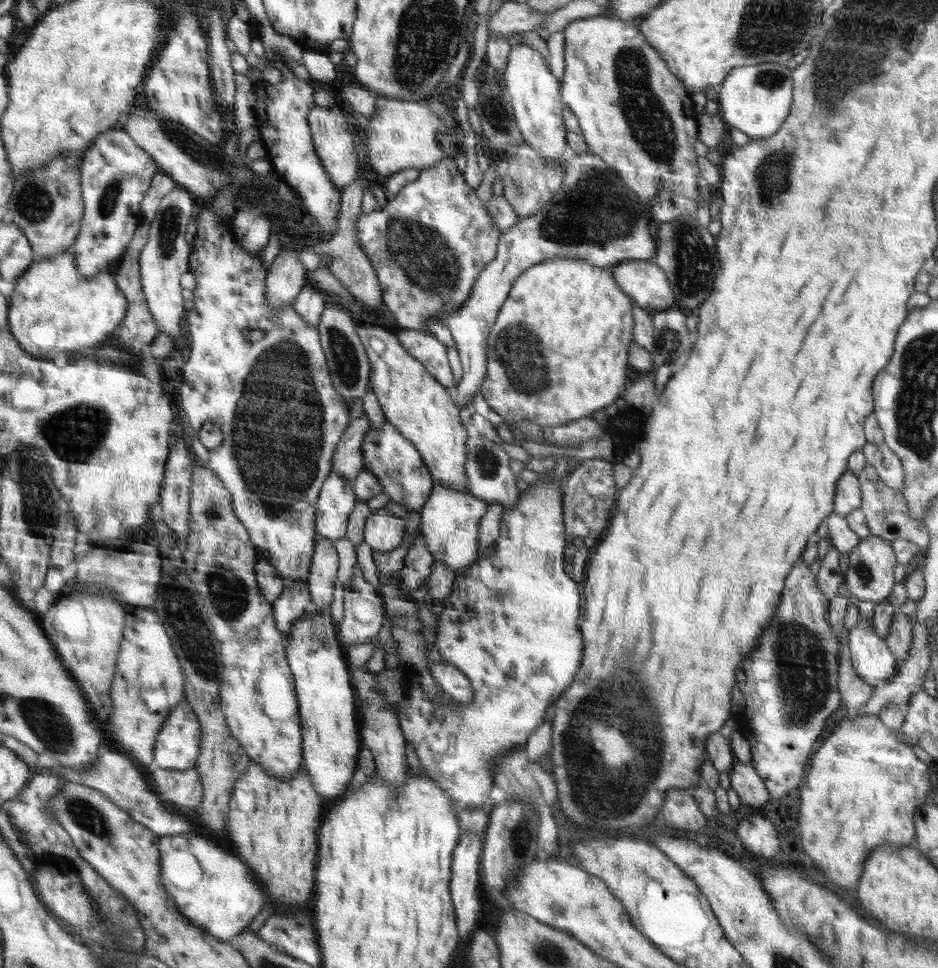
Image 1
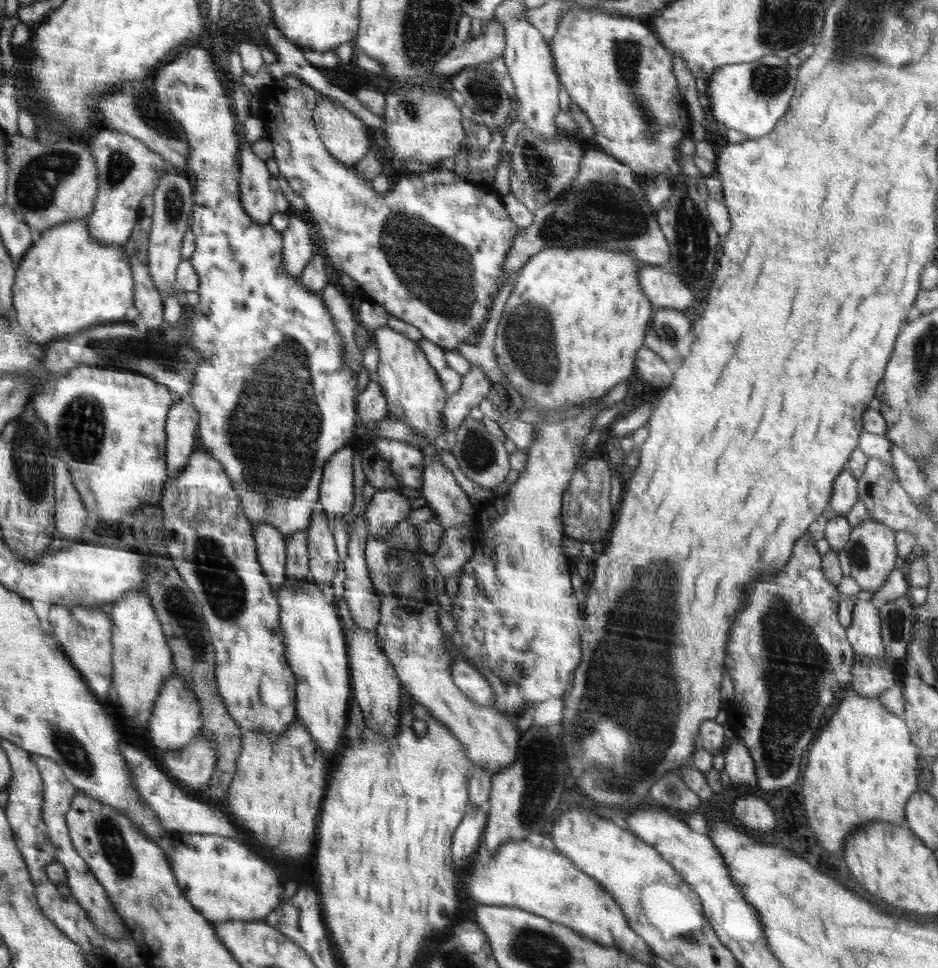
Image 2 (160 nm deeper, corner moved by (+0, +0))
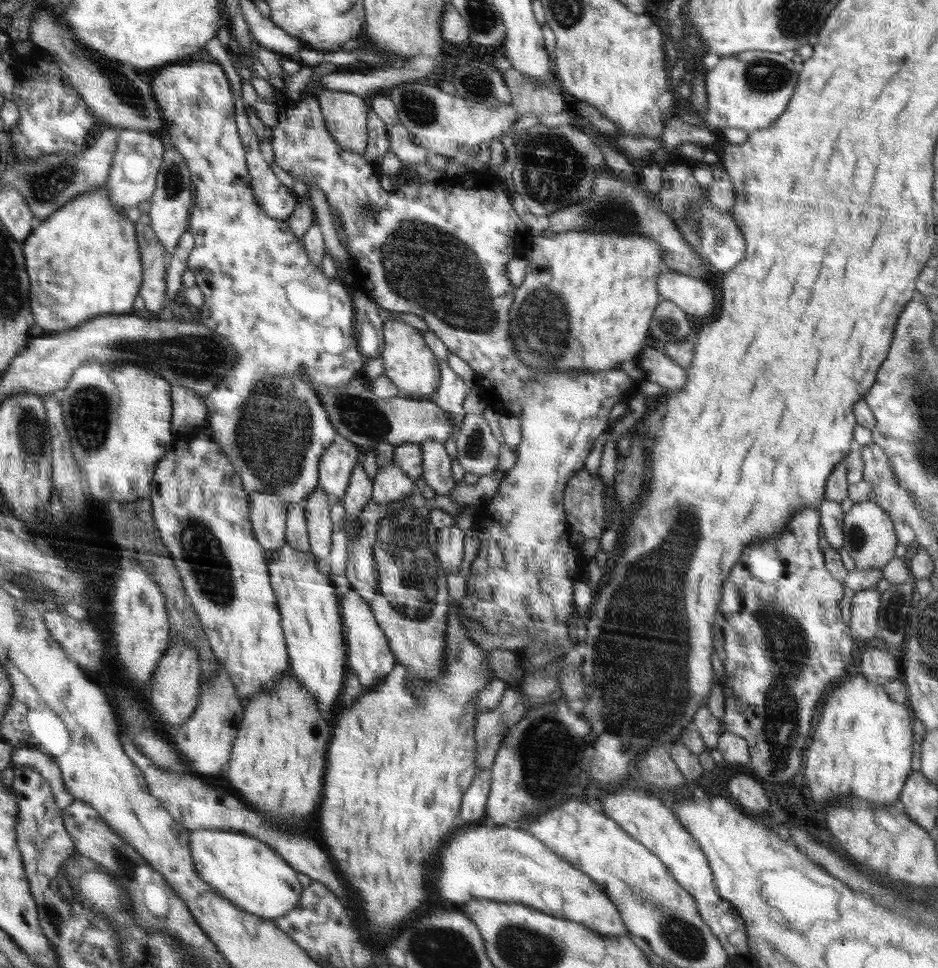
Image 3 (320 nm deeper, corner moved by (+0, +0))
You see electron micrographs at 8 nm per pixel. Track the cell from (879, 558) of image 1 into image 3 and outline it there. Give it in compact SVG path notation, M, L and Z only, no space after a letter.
M874 500L854 503L843 515L843 546L854 559L856 569L882 570L895 557L898 541L893 523L890 515Z

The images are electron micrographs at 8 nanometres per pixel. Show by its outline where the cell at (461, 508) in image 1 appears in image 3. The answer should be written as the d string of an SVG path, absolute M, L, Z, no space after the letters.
M422 442L423 477L430 488L438 495L450 495L455 482L452 477L452 459L448 456L445 445L440 442Z

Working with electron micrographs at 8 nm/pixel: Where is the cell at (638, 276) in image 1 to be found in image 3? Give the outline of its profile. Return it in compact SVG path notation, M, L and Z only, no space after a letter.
M667 270L657 278L658 296L693 318L708 318L716 310L716 294L703 278Z

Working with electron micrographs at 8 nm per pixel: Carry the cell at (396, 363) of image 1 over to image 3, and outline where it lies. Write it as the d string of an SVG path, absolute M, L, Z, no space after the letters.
M396 320L383 321L383 352L381 359L384 363L384 376L387 376L399 390L399 396L408 397L411 399L428 399L429 396L438 388L440 384L440 363L436 355L431 351L429 346L426 346L426 341L423 339L421 330L412 327L404 322Z

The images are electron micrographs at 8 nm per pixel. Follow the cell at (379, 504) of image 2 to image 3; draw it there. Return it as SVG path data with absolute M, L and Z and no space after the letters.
M394 462L381 466L372 481L372 499L379 505L401 501L416 490L413 480Z

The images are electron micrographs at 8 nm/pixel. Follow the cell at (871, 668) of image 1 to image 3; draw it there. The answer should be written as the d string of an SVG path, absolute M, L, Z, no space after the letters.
M875 587L858 591L851 598L851 621L849 627L854 638L860 644L877 634L878 611L881 605L881 593Z

